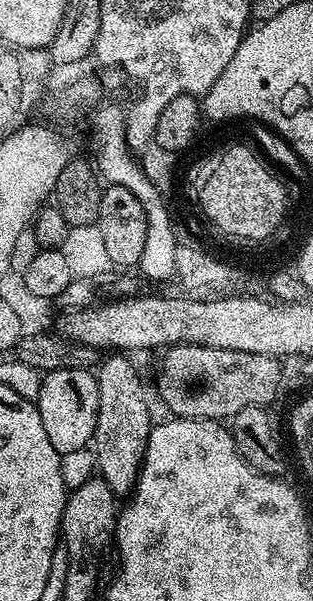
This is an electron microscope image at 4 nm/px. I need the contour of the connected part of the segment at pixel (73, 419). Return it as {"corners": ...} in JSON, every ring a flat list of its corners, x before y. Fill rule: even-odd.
{"corners":[[59,369,44,376,41,388,35,394,39,417,43,417,43,430,51,445,59,454,75,453,75,449,89,447,96,429,96,414,99,413,99,385,92,370]]}

